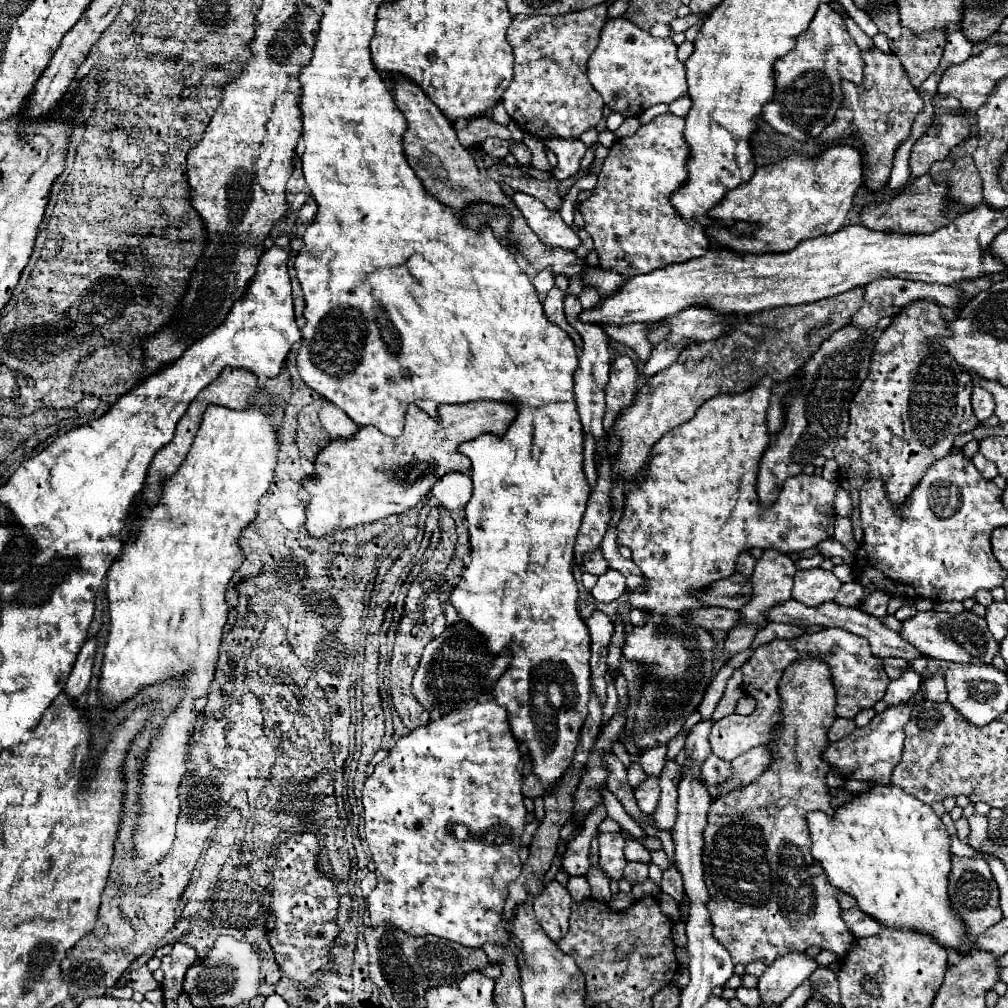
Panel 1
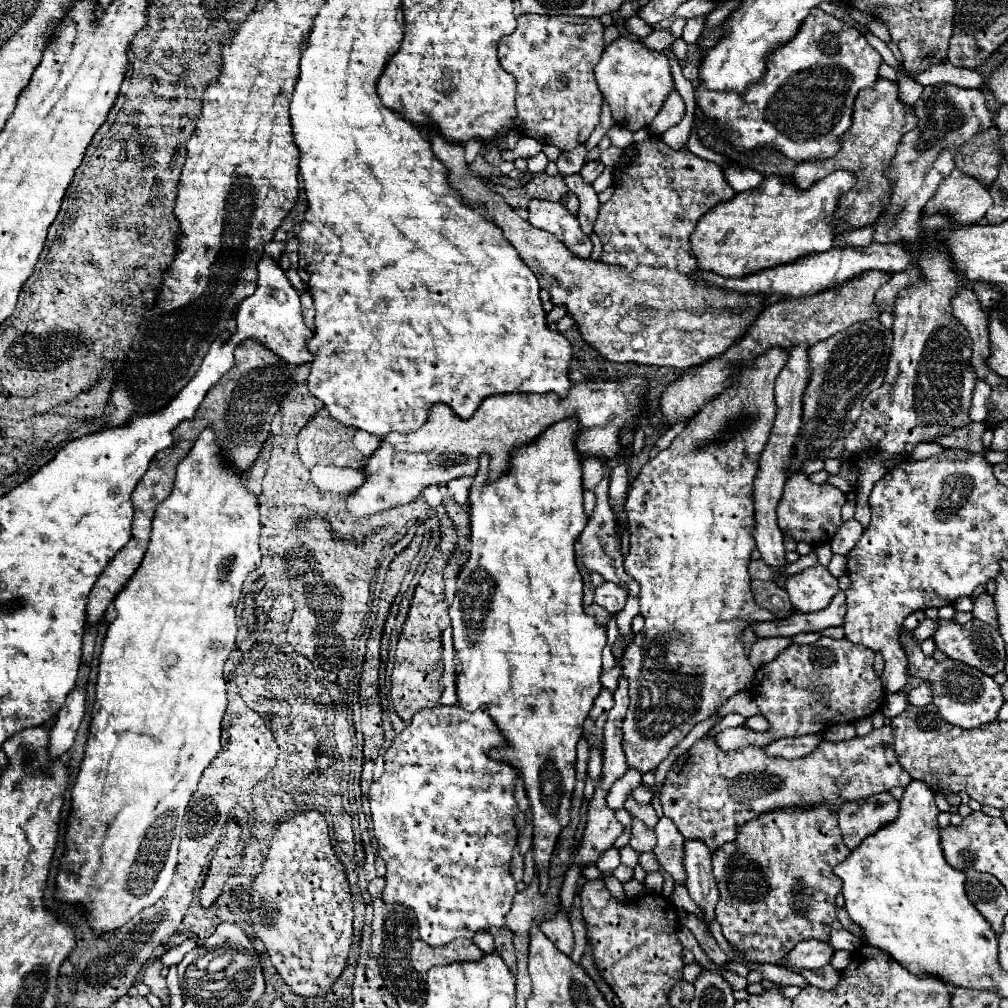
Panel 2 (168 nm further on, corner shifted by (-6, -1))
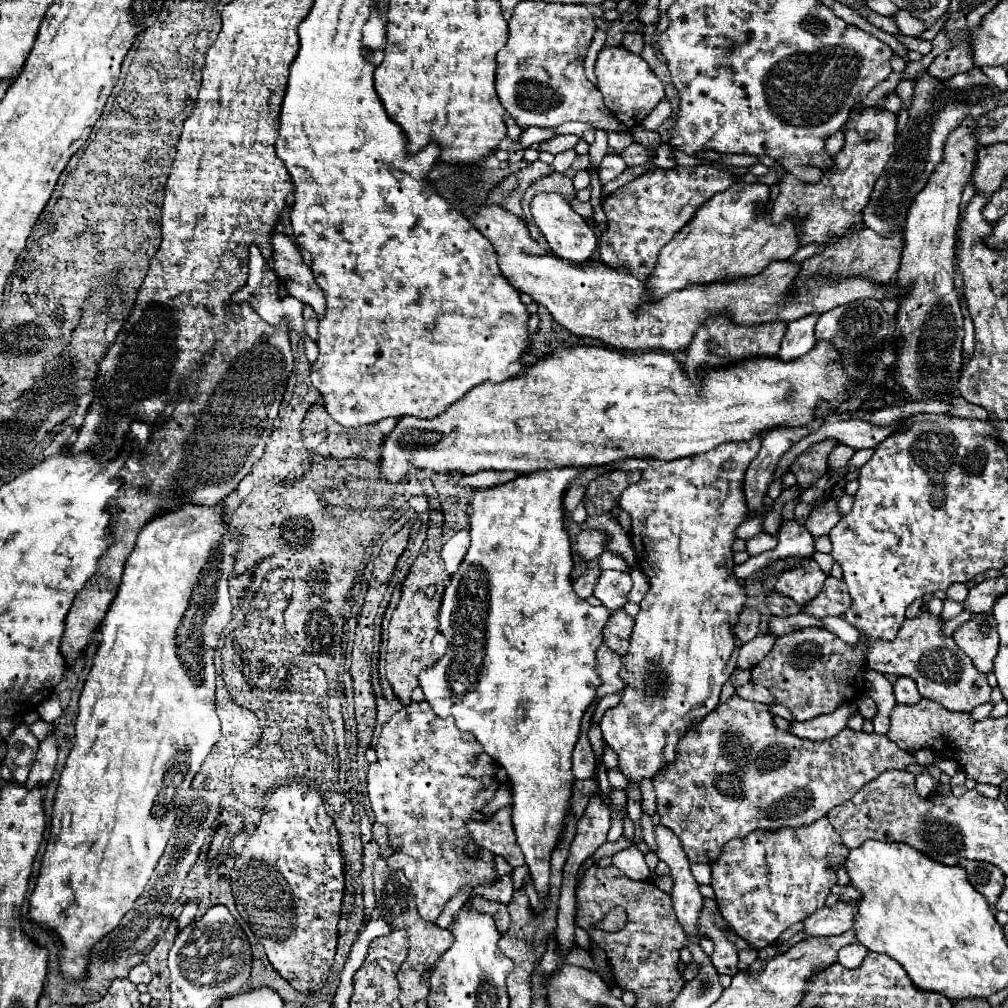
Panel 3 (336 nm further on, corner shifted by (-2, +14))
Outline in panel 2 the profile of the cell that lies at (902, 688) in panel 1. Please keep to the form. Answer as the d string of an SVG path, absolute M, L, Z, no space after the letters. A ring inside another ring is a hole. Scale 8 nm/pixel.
M900 690L896 694L886 694L886 702L882 704L882 712L888 720L898 716L908 706L908 690Z

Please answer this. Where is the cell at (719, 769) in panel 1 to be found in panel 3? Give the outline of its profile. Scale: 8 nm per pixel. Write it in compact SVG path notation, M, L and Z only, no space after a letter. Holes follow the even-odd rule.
M732 695L726 703L718 705L712 713L708 713L700 723L696 731L690 731L684 735L684 739L678 745L678 759L674 765L668 765L662 773L658 773L654 777L654 789L656 789L656 801L658 801L658 815L660 815L660 823L668 829L672 829L672 833L680 839L680 845L688 857L690 863L708 863L714 865L724 849L724 845L730 839L742 839L746 837L750 831L778 831L782 827L802 827L802 825L810 825L818 819L822 819L830 809L842 805L844 801L852 799L866 783L870 783L874 777L878 777L880 773L884 773L886 769L906 769L910 763L918 763L918 765L930 765L934 763L934 753L930 749L920 749L916 755L908 755L906 751L900 751L886 735L868 735L864 731L852 731L852 729L844 729L840 731L836 737L826 739L826 741L810 741L810 739L800 739L794 737L790 731L780 731L774 725L774 717L768 709L768 705L762 703L754 703L754 701L746 701L738 695Z

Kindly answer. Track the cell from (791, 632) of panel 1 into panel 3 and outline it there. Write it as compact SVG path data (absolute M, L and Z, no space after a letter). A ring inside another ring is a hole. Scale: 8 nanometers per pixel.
M924 611L914 619L906 619L894 641L878 641L866 637L866 633L854 629L854 625L850 625L842 617L826 617L824 623L828 631L838 635L848 645L856 645L858 641L868 641L868 649L866 649L868 669L874 669L882 675L890 673L896 677L914 679L924 699L936 701L948 711L970 713L974 707L990 701L992 687L988 685L986 675L972 665L970 657L954 643L952 637L942 633L944 619L940 615L932 615L930 611Z

